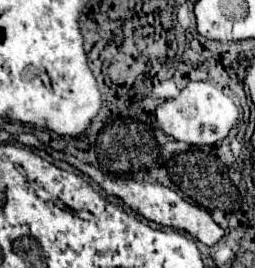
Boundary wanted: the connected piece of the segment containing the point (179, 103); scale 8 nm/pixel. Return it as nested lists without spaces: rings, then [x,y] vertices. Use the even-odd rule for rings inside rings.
[[[190,81],[178,97],[168,99],[156,107],[156,121],[160,129],[182,143],[188,145],[214,145],[228,135],[228,131],[238,121],[238,109],[228,95],[206,81]]]

